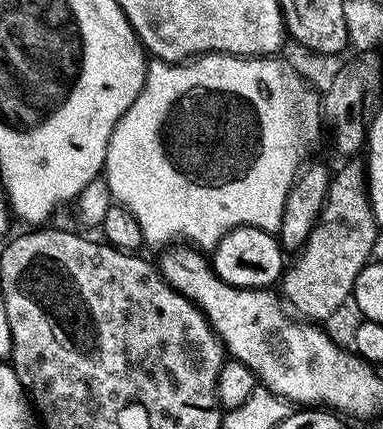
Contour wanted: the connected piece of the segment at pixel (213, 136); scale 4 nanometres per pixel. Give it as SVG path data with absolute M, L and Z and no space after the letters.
M204 54L186 62L152 59L148 63L143 89L137 94L133 106L125 110L125 114L119 119L109 138L105 165L105 179L111 191L112 201L131 212L132 217L140 224L141 234L148 245L151 243L167 246L172 242L186 242L199 250L214 250L217 242L221 242L221 238L229 230L239 228L242 224L272 234L278 233L285 198L289 194L291 183L295 181L297 169L304 163L303 155L306 154L307 147L318 138L319 134L321 135L321 102L317 94L315 96L303 85L302 78L291 65L275 59L279 58Z

